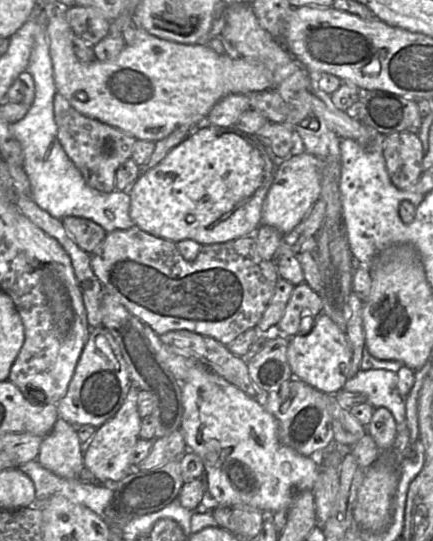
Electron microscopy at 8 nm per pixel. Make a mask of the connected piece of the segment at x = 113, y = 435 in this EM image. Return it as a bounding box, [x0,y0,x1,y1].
[83,383,142,484]

